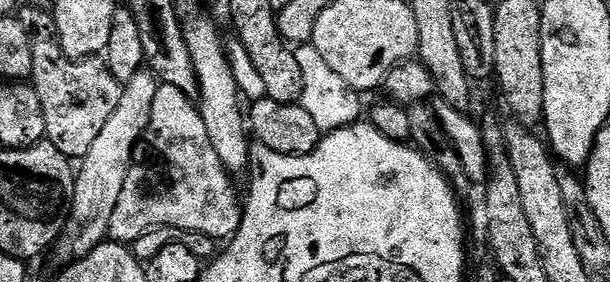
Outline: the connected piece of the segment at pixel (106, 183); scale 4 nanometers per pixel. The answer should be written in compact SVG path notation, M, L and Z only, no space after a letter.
M143 70L136 74L136 78L132 78L132 82L124 85L116 114L108 118L104 130L100 130L100 138L96 138L92 150L88 150L88 154L80 161L74 182L74 208L70 212L68 232L69 235L82 236L86 246L100 244L107 239L112 210L116 210L120 190L124 190L126 172L135 159L134 147L140 144L150 121L152 102L156 99L159 83L153 72Z

